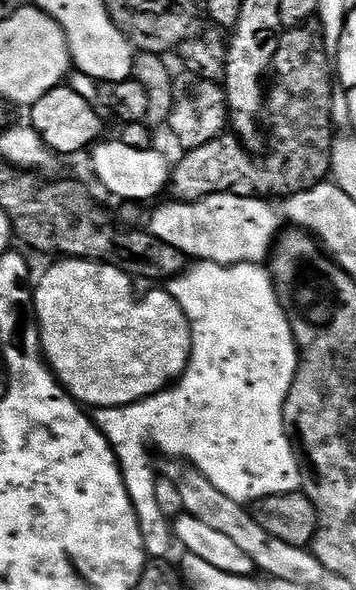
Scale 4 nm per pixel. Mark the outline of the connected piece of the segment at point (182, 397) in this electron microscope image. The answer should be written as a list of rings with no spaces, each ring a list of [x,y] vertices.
[[[196,261],[189,264],[183,273],[178,274],[177,277],[173,277],[171,281],[167,282],[166,291],[175,299],[178,307],[182,307],[182,311],[190,323],[192,354],[188,360],[186,371],[175,383],[160,393],[150,395],[133,405],[123,405],[117,409],[98,409],[94,413],[96,426],[104,432],[106,439],[112,445],[112,450],[116,452],[116,458],[120,461],[123,481],[126,483],[127,493],[130,495],[131,502],[134,503],[139,526],[142,527],[144,549],[147,551],[149,558],[156,561],[168,558],[166,556],[169,555],[172,545],[174,546],[174,535],[171,524],[162,515],[161,507],[159,507],[156,501],[156,491],[154,490],[156,469],[150,466],[152,461],[149,453],[146,451],[146,446],[149,444],[157,445],[165,453],[163,455],[165,458],[179,459],[195,466],[206,479],[210,479],[214,487],[218,487],[219,491],[222,491],[223,494],[241,503],[255,503],[279,493],[294,493],[302,485],[300,458],[297,450],[294,448],[292,438],[289,437],[287,429],[284,428],[284,404],[286,403],[286,395],[290,395],[290,387],[296,378],[296,369],[300,365],[300,351],[296,347],[296,339],[292,334],[288,316],[284,314],[284,308],[280,306],[280,300],[272,282],[271,272],[260,265],[219,265],[213,261]]]

